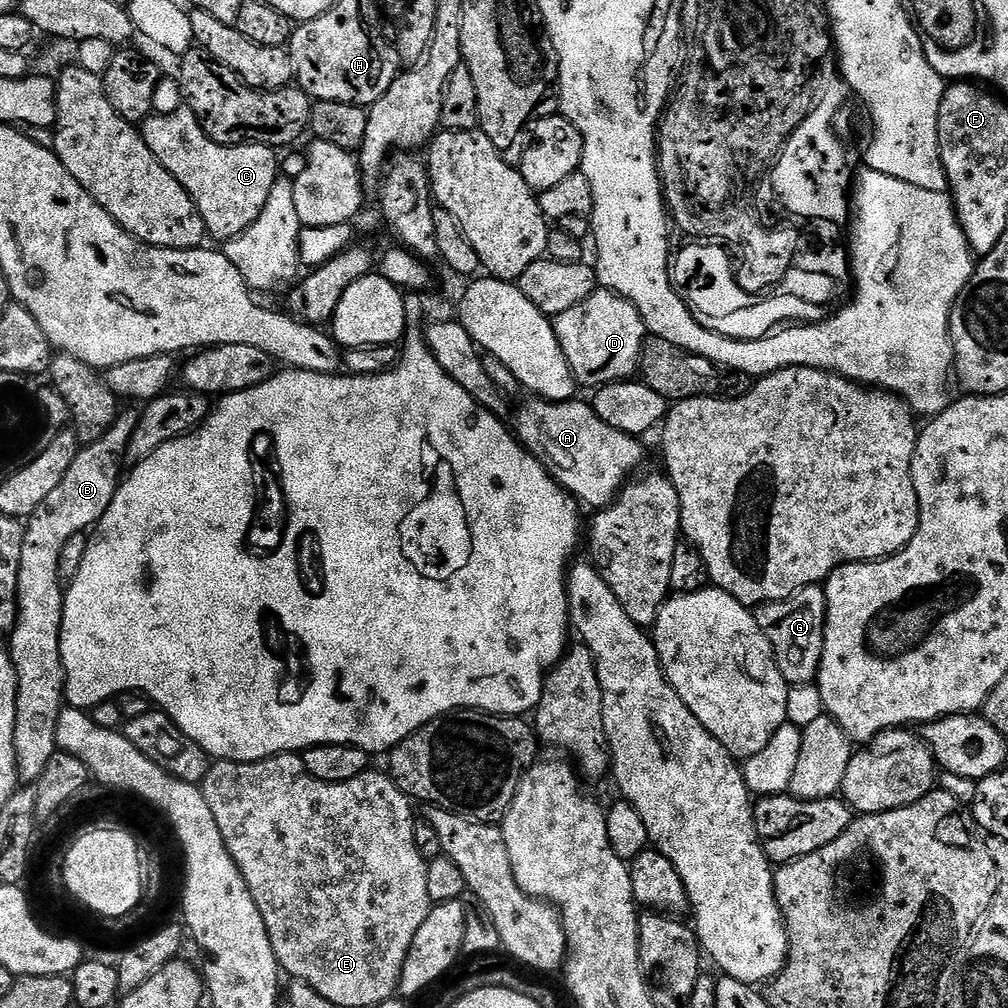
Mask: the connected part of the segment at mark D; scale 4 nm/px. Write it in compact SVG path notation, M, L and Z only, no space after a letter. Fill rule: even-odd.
M607 290L592 292L586 302L578 302L578 306L555 316L554 327L558 346L566 354L577 385L589 384L589 389L595 390L605 384L631 381L637 375L646 329L642 314L626 298Z

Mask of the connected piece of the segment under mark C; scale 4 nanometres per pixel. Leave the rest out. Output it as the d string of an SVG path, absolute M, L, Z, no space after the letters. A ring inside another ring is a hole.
M188 108L174 110L174 114L155 114L139 125L140 137L150 146L150 154L162 162L162 166L190 194L198 214L202 214L205 233L219 242L233 240L242 230L246 230L256 221L258 214L266 206L266 198L270 198L270 190L274 190L274 182L278 179L278 156L267 144L219 144L211 140L198 118Z

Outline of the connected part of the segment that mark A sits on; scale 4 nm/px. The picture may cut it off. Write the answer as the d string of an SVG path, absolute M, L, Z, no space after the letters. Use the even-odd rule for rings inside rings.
M528 398L516 412L514 432L520 443L543 462L549 476L592 510L607 508L644 460L644 448L633 433L609 430L595 407L583 404L580 398L562 402Z

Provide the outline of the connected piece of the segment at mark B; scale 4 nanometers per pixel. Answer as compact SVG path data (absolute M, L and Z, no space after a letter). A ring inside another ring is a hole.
M121 411L116 421L98 438L98 442L83 445L66 470L62 482L38 510L27 517L22 538L22 559L18 566L18 598L16 621L6 647L14 662L18 694L14 714L14 758L18 762L20 783L35 785L46 762L58 751L56 730L60 711L66 706L64 694L64 663L62 662L62 618L64 617L65 581L60 579L58 562L70 538L79 532L87 533L99 524L114 498L122 480L120 463L125 463L128 443L136 429L137 413Z

